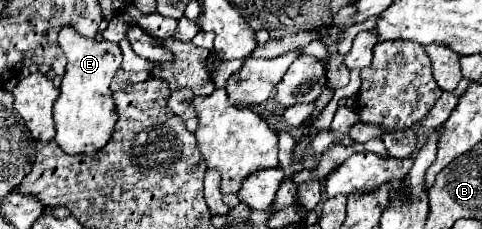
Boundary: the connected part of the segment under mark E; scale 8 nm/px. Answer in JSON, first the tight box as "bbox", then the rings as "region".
{"bbox":[53,27,121,155],"region":[[[73,27],[61,29],[59,45],[65,51],[69,63],[61,83],[61,95],[53,109],[53,121],[57,129],[55,141],[69,155],[93,155],[105,147],[117,123],[117,109],[109,83],[121,67],[121,49],[117,43],[95,43],[93,39],[81,37]]]}

